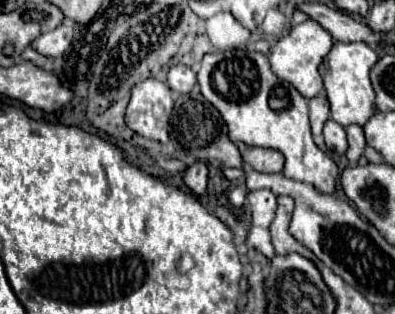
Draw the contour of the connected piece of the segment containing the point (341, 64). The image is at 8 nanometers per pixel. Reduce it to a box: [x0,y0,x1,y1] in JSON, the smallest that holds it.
[322,42,378,126]

